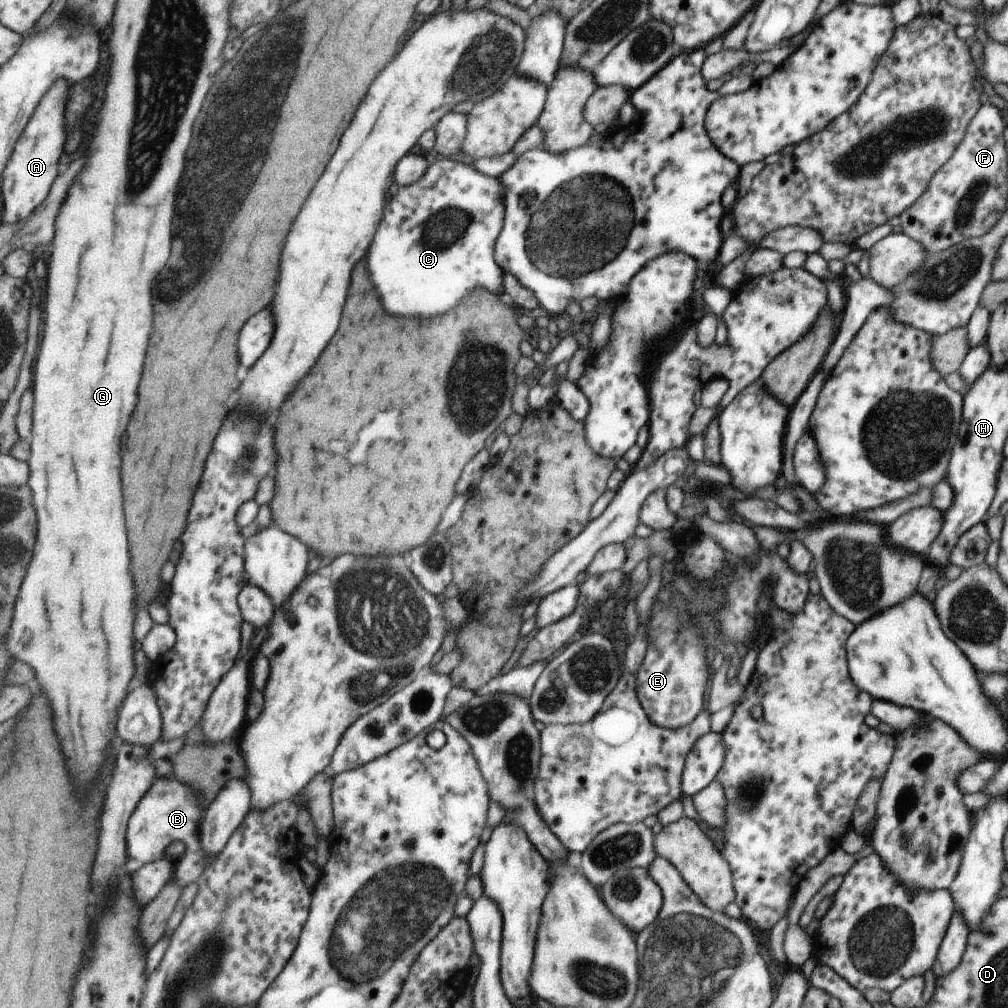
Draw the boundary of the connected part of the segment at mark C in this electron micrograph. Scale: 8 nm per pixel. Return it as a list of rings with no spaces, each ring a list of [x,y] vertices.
[[[444,158],[437,160],[429,166],[427,174],[415,182],[415,184],[409,184],[409,186],[400,186],[393,196],[393,202],[387,206],[387,212],[385,212],[385,218],[379,226],[379,232],[373,240],[373,246],[371,246],[371,252],[369,252],[369,270],[373,274],[373,282],[379,290],[379,296],[385,304],[385,308],[391,312],[391,314],[399,314],[399,316],[439,316],[439,314],[445,314],[447,310],[455,308],[457,304],[463,304],[463,300],[467,300],[470,294],[473,295],[478,289],[489,290],[491,294],[496,294],[502,301],[510,301],[507,297],[506,290],[506,274],[505,270],[495,258],[495,248],[498,243],[499,236],[502,235],[503,226],[506,221],[506,200],[505,200],[505,186],[501,177],[495,178],[493,176],[485,176],[481,172],[477,172],[473,166],[467,166],[459,160],[449,160]]]

